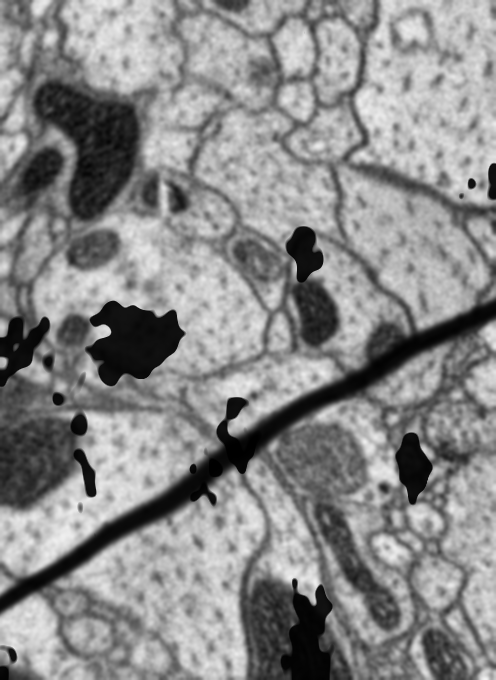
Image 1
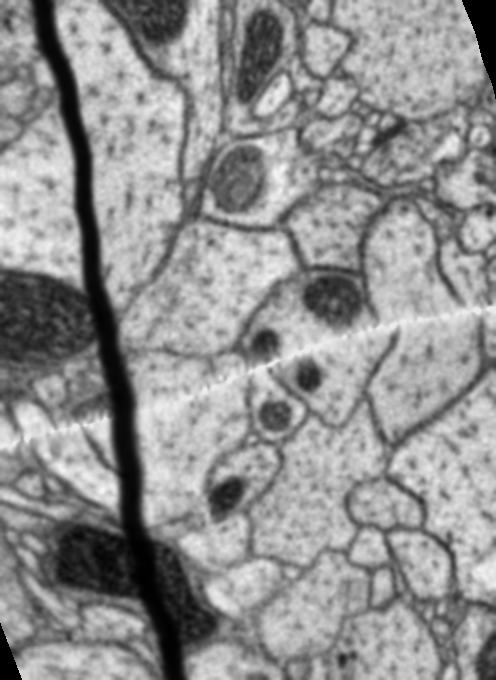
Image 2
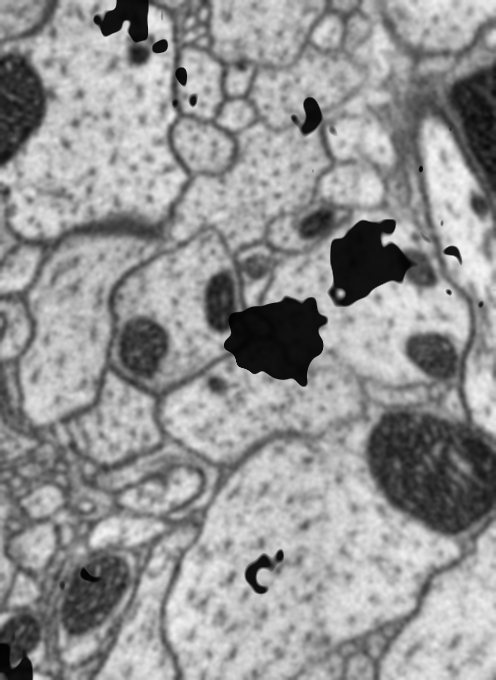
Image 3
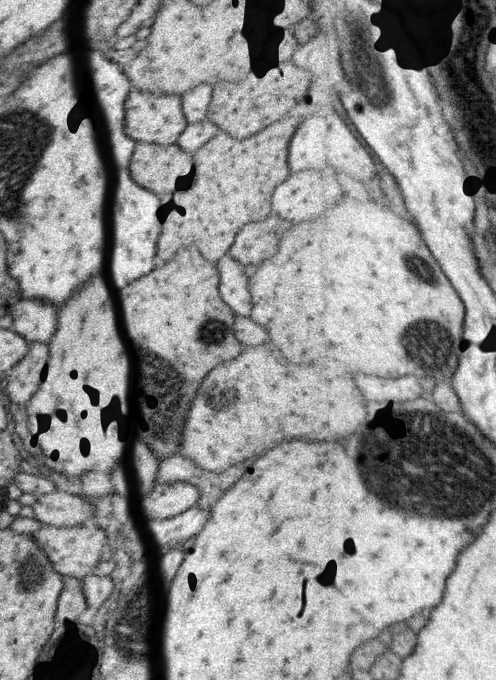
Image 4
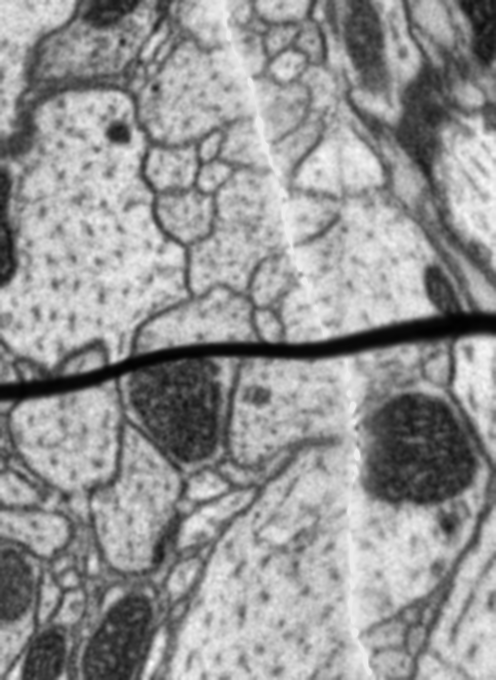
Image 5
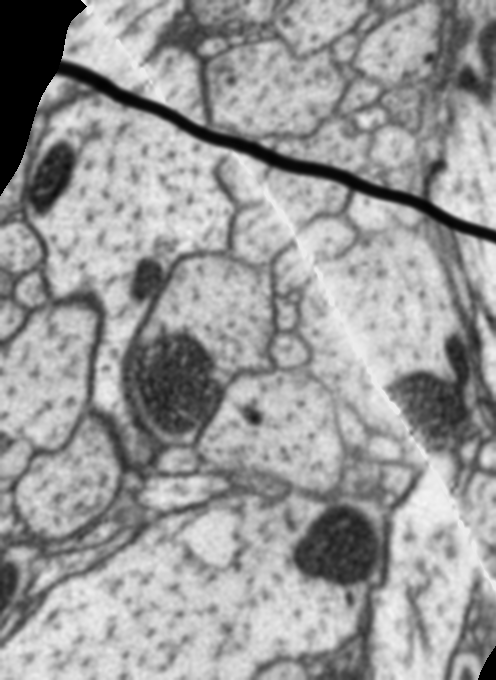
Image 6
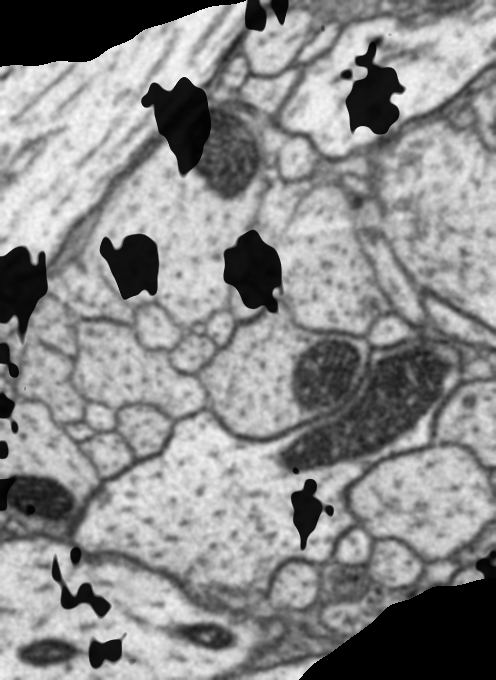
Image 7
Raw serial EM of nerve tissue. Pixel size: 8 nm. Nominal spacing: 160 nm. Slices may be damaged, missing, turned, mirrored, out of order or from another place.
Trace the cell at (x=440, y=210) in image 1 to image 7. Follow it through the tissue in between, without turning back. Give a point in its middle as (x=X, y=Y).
(x=438, y=500)

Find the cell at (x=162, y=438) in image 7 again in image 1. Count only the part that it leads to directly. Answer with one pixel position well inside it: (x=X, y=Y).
(x=333, y=132)

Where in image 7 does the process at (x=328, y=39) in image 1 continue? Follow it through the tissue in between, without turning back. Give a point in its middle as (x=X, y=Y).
(x=110, y=454)

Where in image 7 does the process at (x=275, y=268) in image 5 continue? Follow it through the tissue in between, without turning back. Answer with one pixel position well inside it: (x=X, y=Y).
(x=192, y=352)

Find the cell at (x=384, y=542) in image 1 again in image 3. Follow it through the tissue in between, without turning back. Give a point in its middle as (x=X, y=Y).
(x=128, y=532)

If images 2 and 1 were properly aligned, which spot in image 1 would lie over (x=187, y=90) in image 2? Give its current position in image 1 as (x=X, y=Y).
(x=284, y=571)

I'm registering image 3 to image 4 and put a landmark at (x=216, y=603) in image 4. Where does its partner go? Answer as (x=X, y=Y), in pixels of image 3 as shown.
(x=213, y=598)

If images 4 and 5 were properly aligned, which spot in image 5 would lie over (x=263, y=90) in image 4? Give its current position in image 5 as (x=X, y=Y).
(x=276, y=92)

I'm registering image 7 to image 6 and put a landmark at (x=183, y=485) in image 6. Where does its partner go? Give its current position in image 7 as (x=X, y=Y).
(x=406, y=322)

